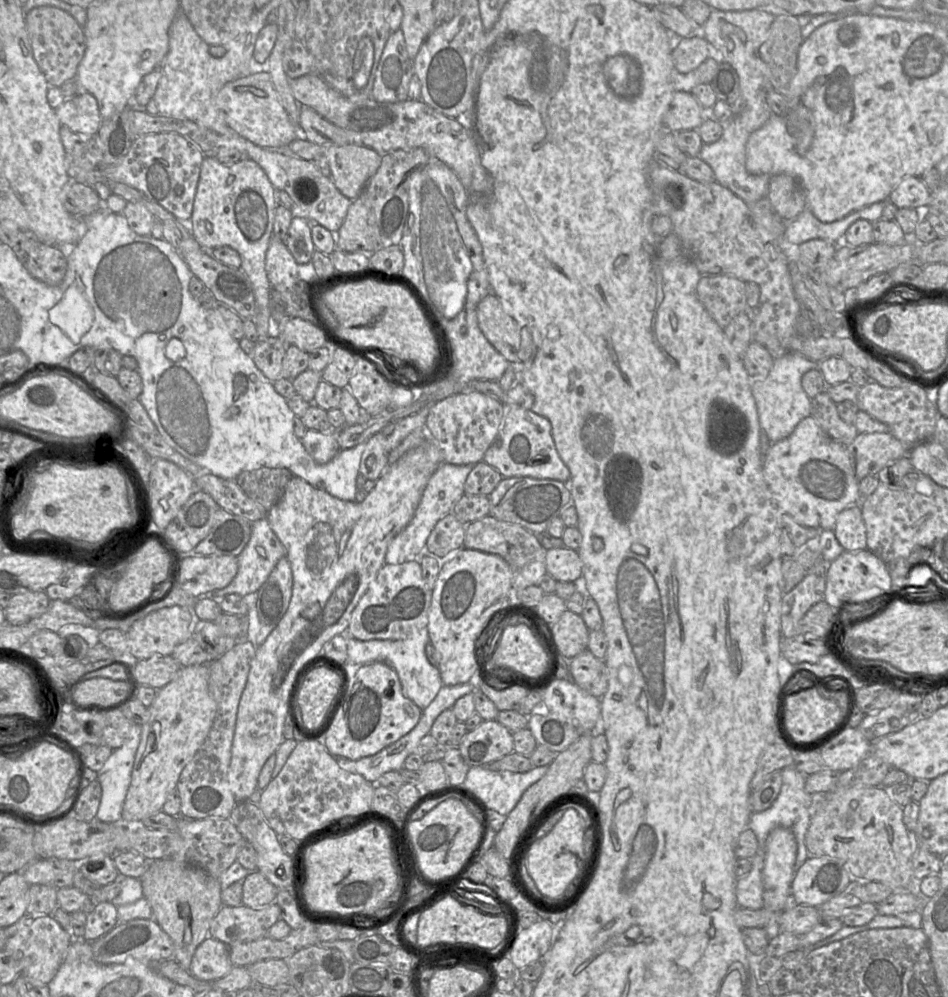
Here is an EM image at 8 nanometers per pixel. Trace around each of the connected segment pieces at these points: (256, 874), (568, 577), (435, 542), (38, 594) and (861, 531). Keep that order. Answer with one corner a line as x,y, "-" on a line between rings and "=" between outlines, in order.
258,870
250,872
242,881
242,905
257,910
275,903
277,888
=
569,548
546,551
546,573
557,582
575,582
582,575
582,562
578,552
=
450,513
435,525
427,539
425,552
443,558
449,552
464,547
465,532
466,525
=
30,591
11,596
4,609
6,621
11,625
22,625
42,615
48,608
50,599
45,591
=
860,504
843,510
836,518
833,531
845,551
867,549
866,526

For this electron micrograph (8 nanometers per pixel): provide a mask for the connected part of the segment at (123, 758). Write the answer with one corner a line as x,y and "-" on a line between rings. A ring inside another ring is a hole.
133,724
130,737
124,744
113,750
112,755
98,772
98,781
102,787
102,798
96,819
109,824
120,824
122,821
122,810
124,801
131,783
131,775
136,757
136,752
141,741
142,725

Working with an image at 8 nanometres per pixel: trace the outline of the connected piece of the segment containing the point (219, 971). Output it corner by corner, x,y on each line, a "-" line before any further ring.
208,936
197,947
189,971
201,981
214,981
226,976
232,968
229,947

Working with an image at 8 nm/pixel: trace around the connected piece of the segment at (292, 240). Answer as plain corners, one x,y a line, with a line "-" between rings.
293,217
289,226
284,243
298,265
311,262
316,250
311,236
311,228
311,223
300,217

